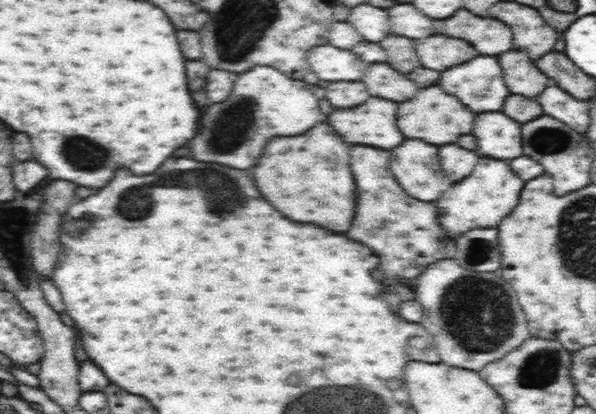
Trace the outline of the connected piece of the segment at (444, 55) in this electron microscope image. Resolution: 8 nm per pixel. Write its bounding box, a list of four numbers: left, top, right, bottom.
[415,36,479,72]

